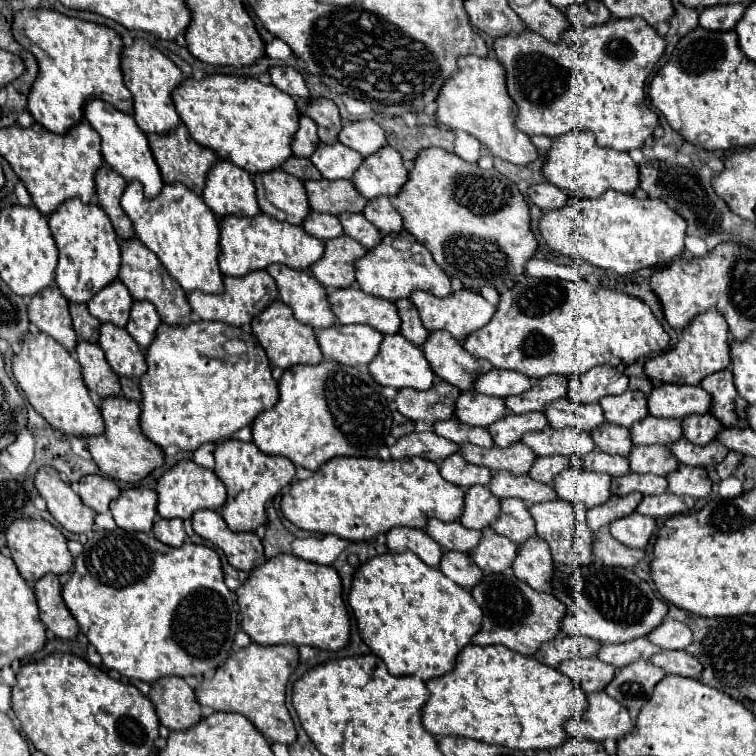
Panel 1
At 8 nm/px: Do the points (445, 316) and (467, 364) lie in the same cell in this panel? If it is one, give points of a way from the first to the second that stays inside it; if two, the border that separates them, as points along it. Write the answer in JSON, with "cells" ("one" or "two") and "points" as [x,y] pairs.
{"cells":"two","points":[[429,332],[437,330],[446,330],[449,331],[449,334],[452,334],[452,337],[454,339],[457,339],[459,342],[461,342]]}

